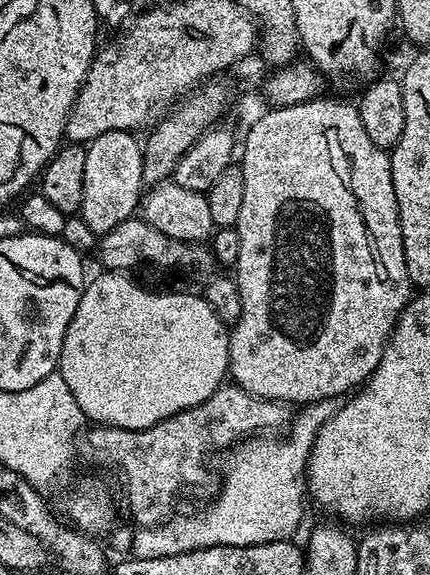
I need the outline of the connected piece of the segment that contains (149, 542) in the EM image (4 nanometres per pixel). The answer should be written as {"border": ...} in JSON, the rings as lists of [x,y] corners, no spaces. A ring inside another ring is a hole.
{"border":[[[336,399],[303,406],[297,412],[300,414],[291,418],[292,434],[285,441],[279,441],[276,435],[257,435],[239,442],[227,454],[228,474],[224,477],[224,490],[213,499],[212,505],[193,517],[176,515],[161,524],[137,528],[137,533],[130,537],[131,556],[162,559],[219,545],[250,547],[289,540],[304,517],[306,470],[314,439],[340,406],[341,402]]]}

